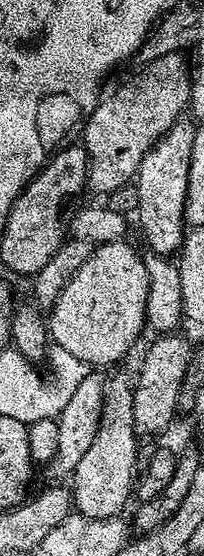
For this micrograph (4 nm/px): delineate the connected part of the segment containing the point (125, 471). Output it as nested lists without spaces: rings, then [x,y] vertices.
[[[118,372],[106,380],[106,393],[102,403],[102,417],[92,446],[84,450],[84,458],[72,473],[72,504],[81,516],[93,520],[115,519],[126,508],[130,496],[136,492],[136,477],[140,471],[138,443],[140,438],[133,428],[133,394],[135,385],[131,377]]]

